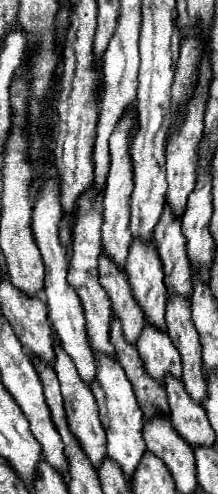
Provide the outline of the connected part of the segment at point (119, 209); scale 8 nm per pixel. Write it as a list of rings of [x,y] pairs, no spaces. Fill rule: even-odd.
[[[126,112],[124,118],[116,124],[112,136],[110,136],[110,174],[104,188],[104,224],[102,224],[102,254],[108,256],[120,270],[124,270],[124,262],[132,244],[132,234],[128,230],[130,222],[130,194],[132,194],[132,160],[128,154],[128,132],[130,132],[132,116]]]

